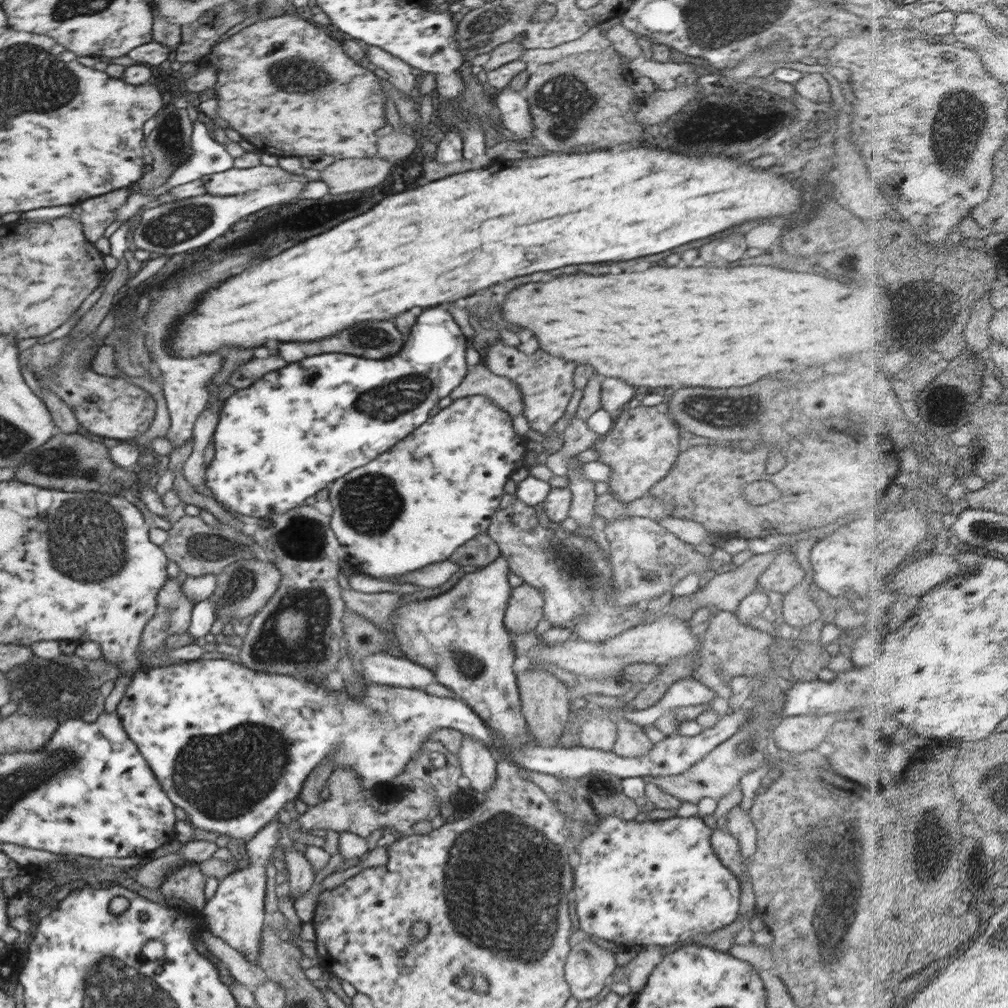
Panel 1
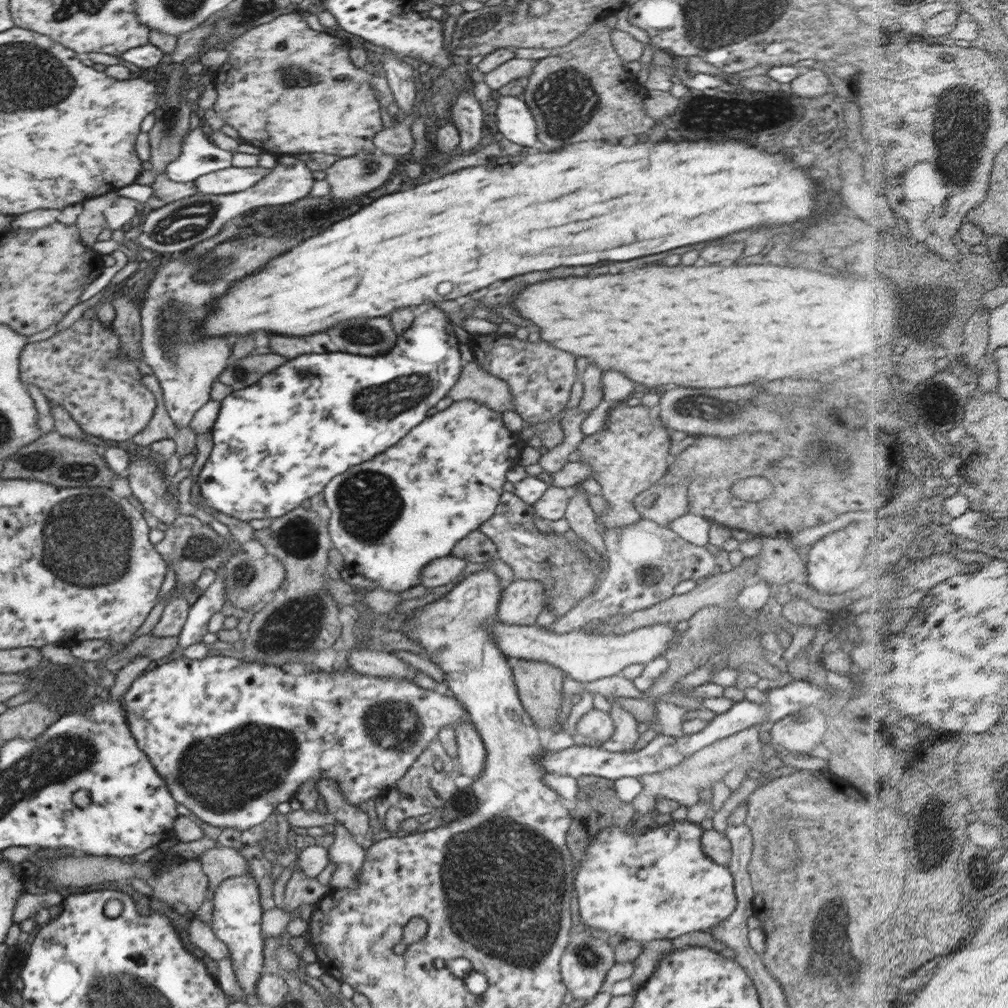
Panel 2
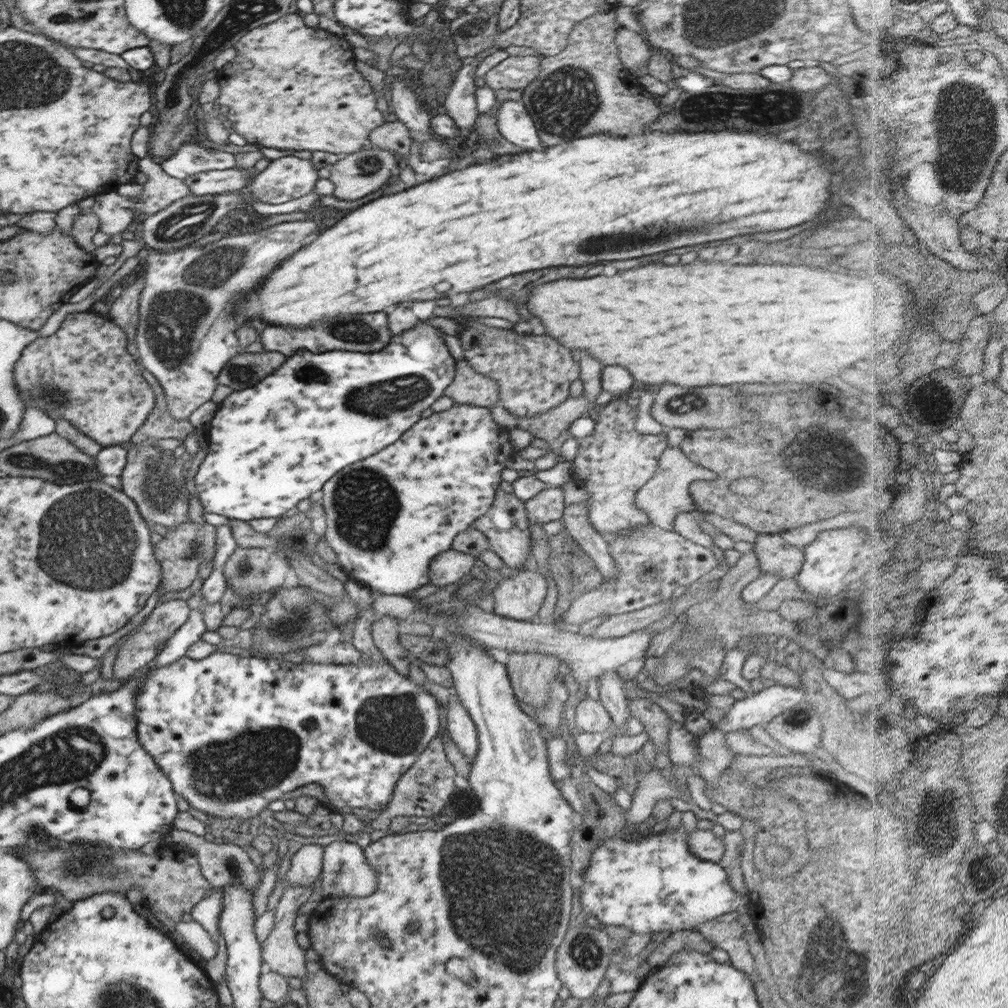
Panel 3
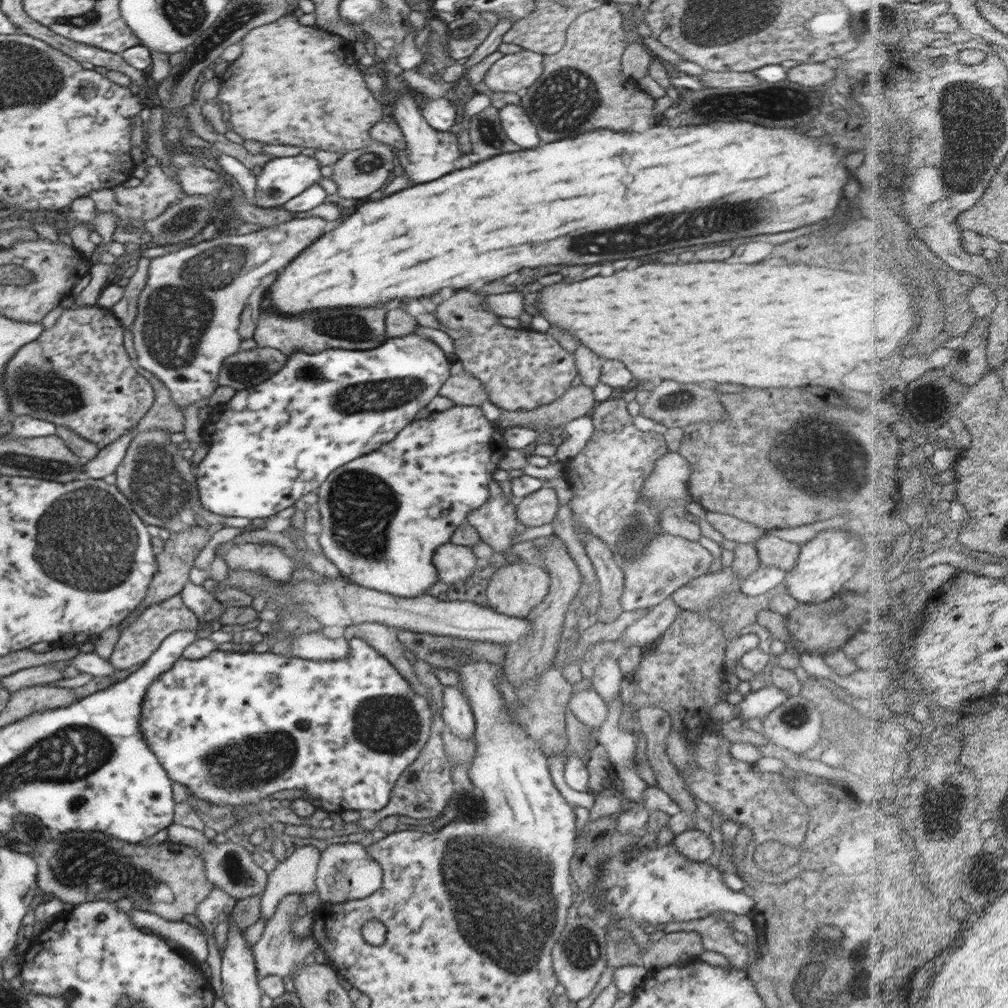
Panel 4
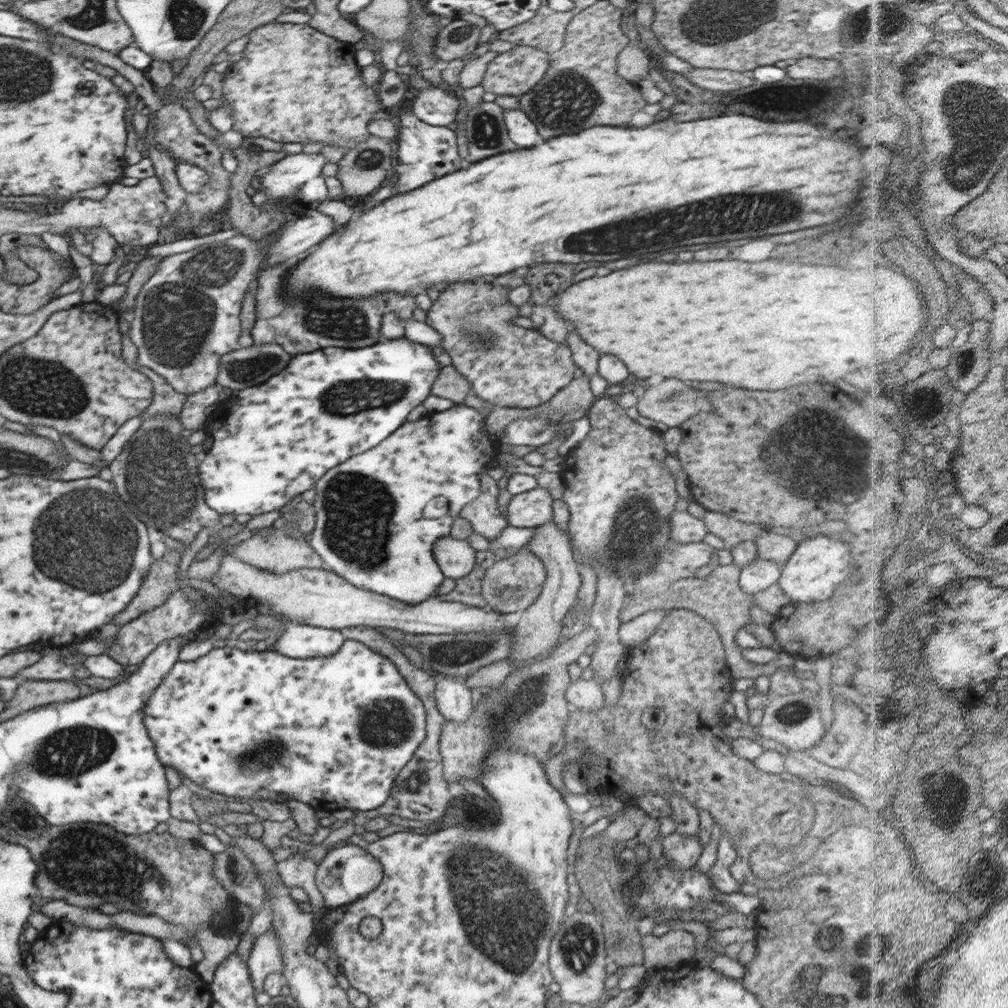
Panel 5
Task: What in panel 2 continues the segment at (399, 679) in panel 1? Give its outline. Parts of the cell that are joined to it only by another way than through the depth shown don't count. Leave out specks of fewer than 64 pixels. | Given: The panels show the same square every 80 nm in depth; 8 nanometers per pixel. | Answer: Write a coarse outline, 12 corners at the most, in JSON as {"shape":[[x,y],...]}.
{"shape":[[354,647],[356,673],[412,681],[418,669],[387,650]]}

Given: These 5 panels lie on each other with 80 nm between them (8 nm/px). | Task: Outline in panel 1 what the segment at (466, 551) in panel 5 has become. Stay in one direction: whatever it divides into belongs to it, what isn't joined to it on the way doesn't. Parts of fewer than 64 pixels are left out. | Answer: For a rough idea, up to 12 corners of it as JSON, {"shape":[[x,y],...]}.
{"shape":[[442,560],[404,574],[397,583],[440,587],[458,572]]}

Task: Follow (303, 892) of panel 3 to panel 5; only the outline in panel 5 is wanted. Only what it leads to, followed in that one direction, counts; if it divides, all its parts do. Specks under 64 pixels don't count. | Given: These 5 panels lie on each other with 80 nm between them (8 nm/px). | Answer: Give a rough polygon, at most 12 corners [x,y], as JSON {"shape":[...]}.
{"shape":[[272,927],[255,940],[247,963],[256,994],[285,966]]}

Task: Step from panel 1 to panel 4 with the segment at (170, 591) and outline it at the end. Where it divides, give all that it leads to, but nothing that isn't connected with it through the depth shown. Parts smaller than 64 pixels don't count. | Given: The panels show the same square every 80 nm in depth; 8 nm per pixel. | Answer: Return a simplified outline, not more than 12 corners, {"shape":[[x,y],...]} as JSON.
{"shape":[[180,594],[153,604],[121,631],[116,670],[140,668],[167,636],[200,620]]}

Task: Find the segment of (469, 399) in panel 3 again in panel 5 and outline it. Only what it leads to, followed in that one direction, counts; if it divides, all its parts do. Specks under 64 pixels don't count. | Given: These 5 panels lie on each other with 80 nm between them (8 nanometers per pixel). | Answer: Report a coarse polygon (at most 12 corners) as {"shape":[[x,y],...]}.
{"shape":[[449,365],[441,370],[431,394],[460,405],[471,384]]}

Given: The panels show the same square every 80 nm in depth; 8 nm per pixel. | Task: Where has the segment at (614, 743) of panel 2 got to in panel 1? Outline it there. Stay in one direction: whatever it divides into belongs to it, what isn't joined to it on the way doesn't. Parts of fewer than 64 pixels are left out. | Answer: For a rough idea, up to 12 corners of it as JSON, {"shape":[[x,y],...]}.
{"shape":[[616,722],[618,756],[638,758],[654,746],[640,725]]}

